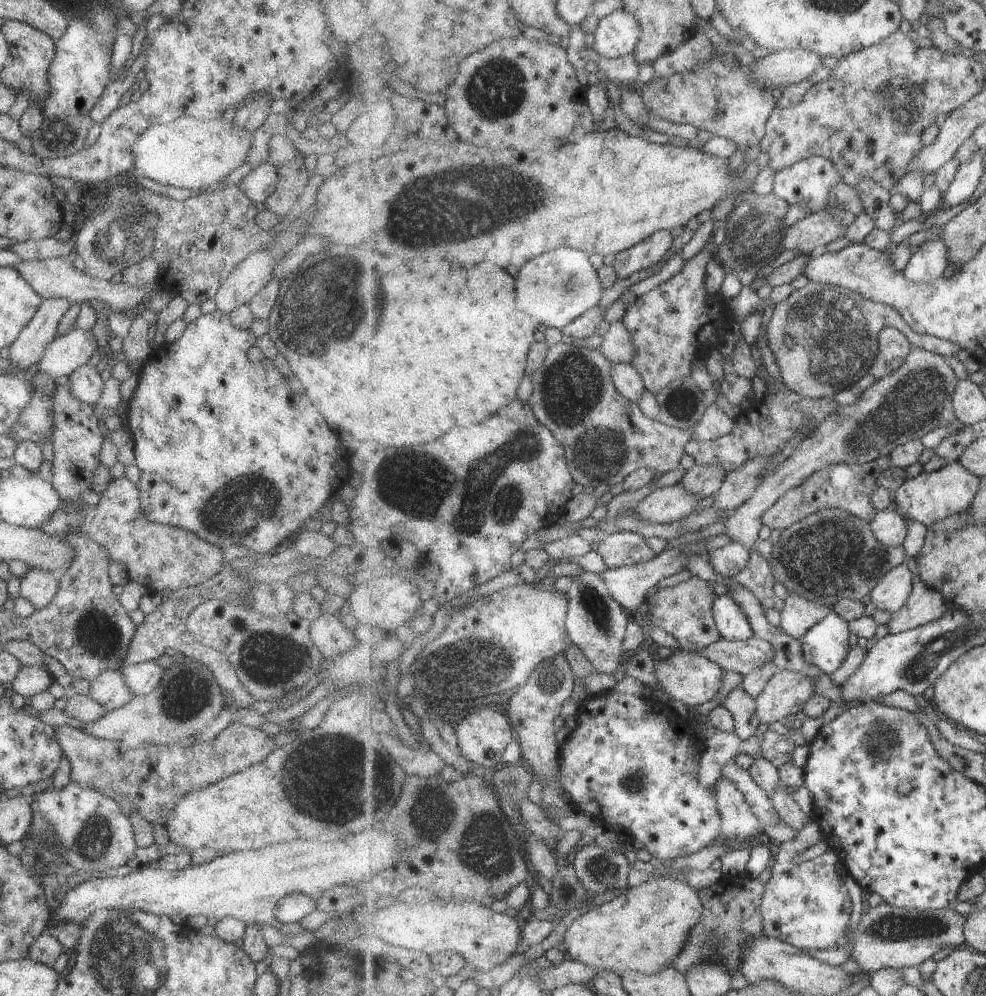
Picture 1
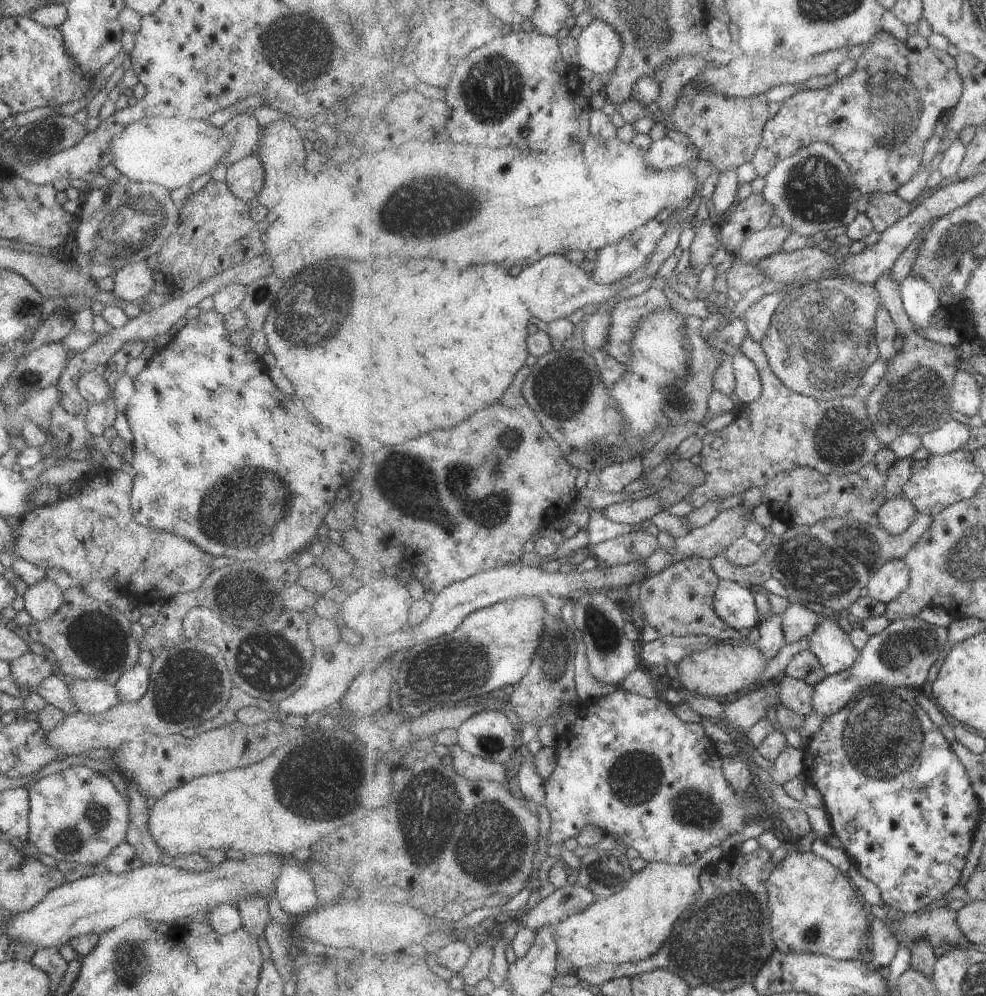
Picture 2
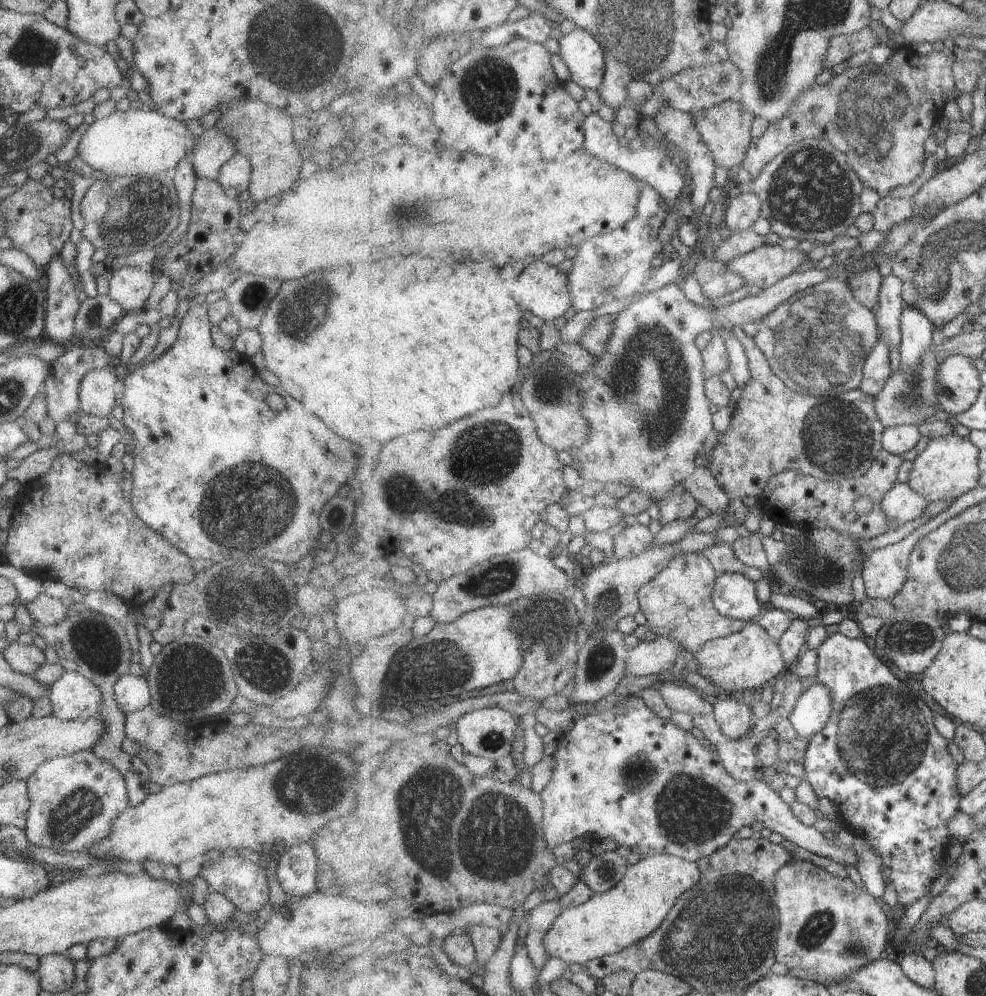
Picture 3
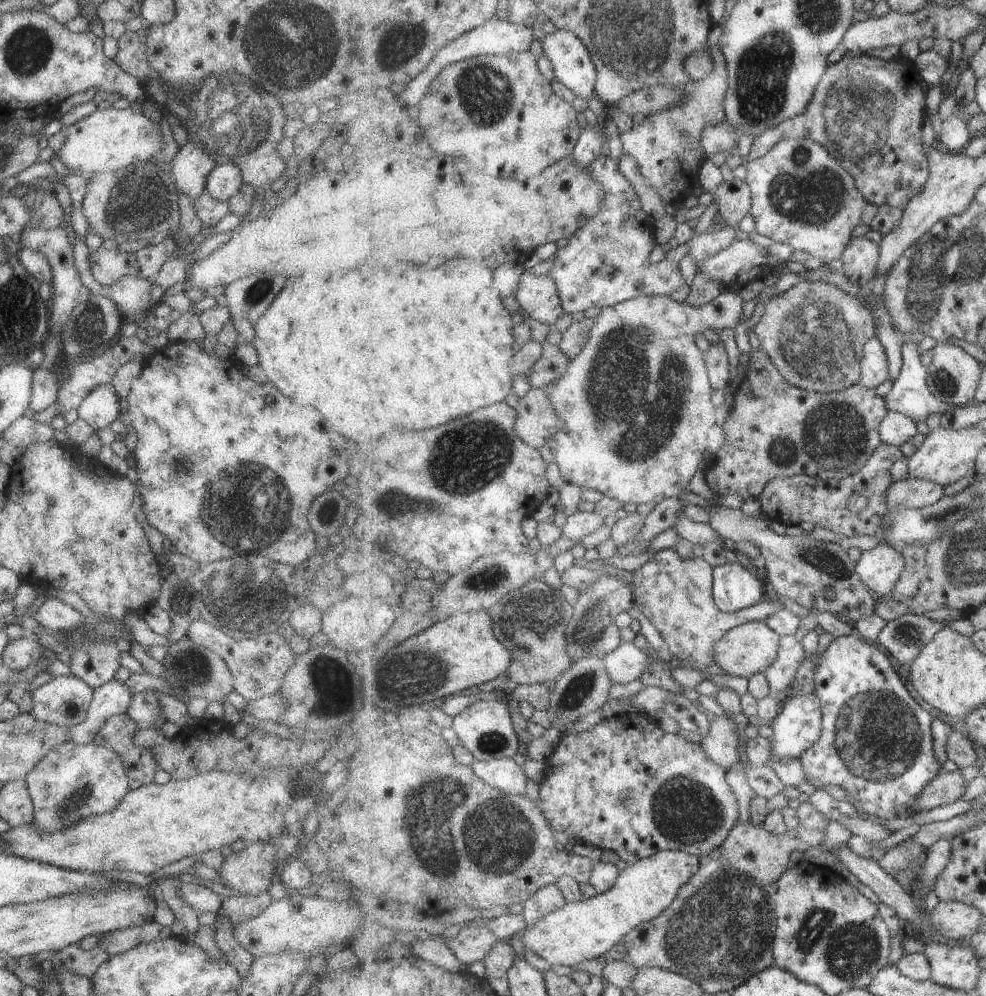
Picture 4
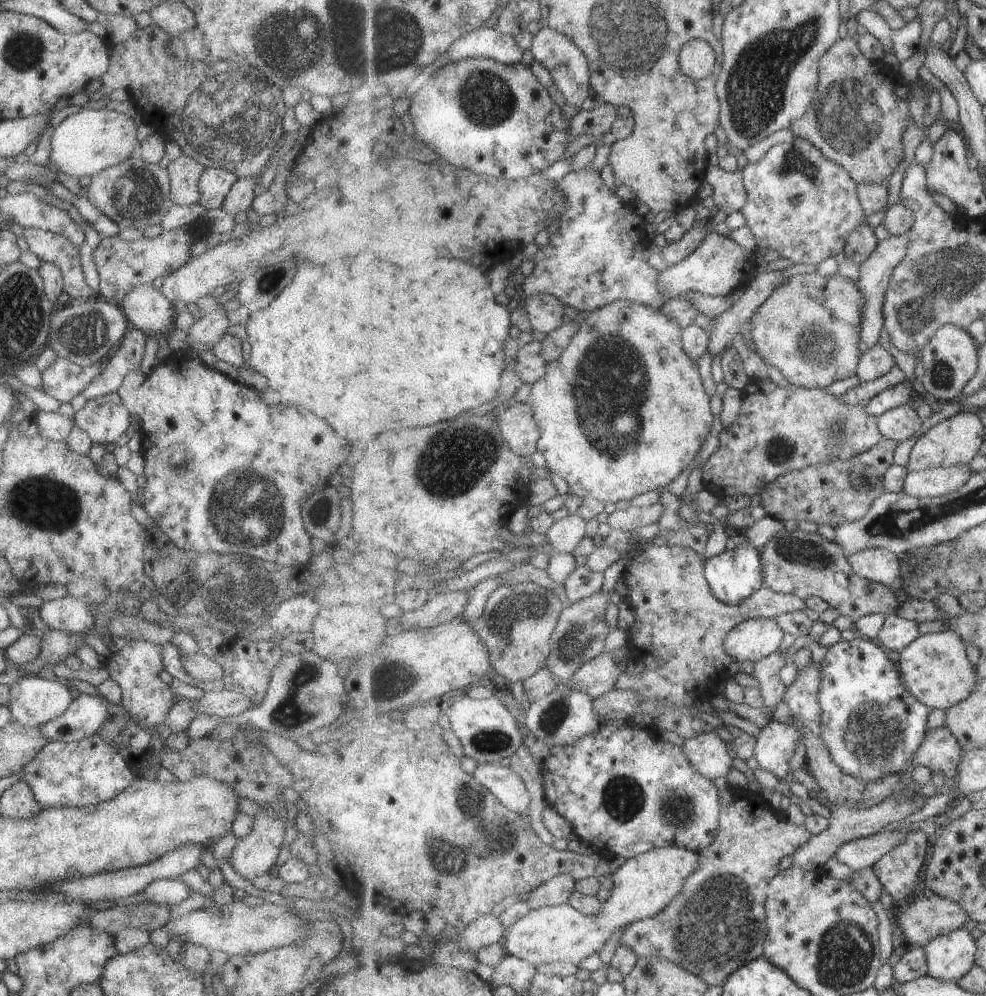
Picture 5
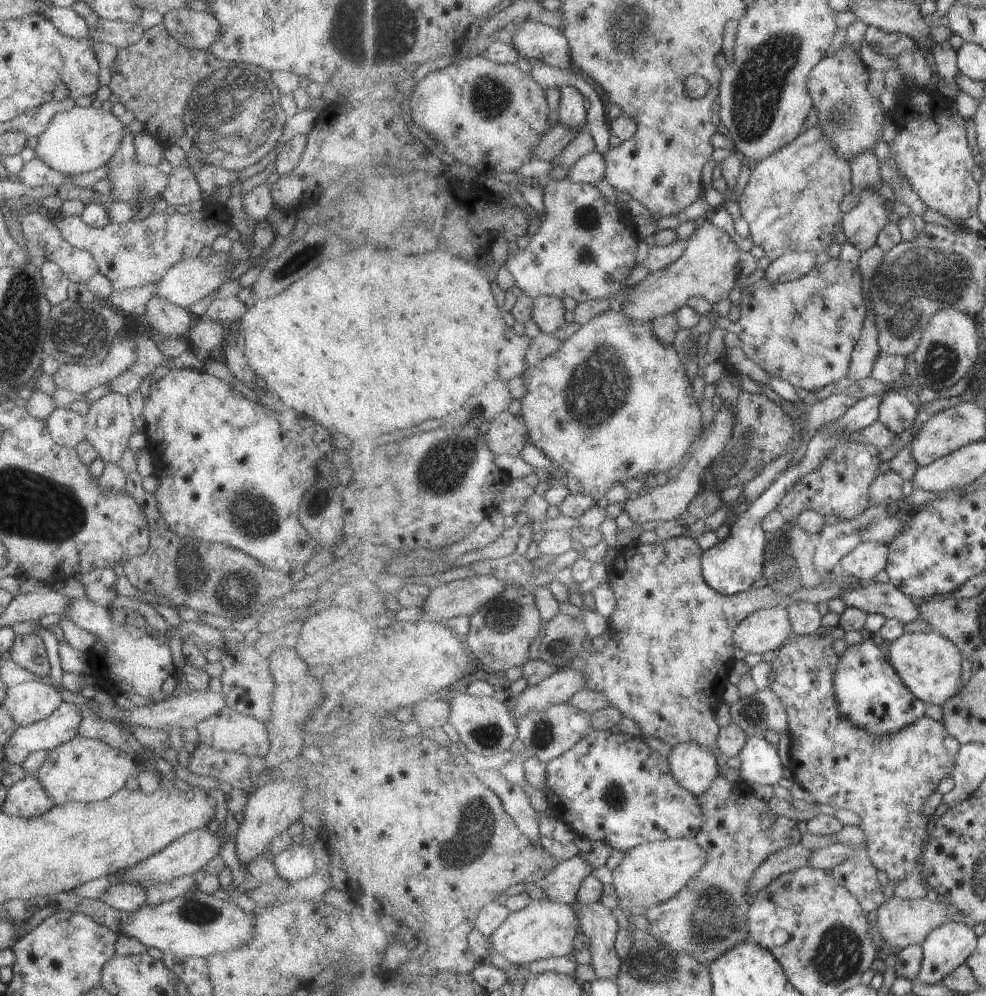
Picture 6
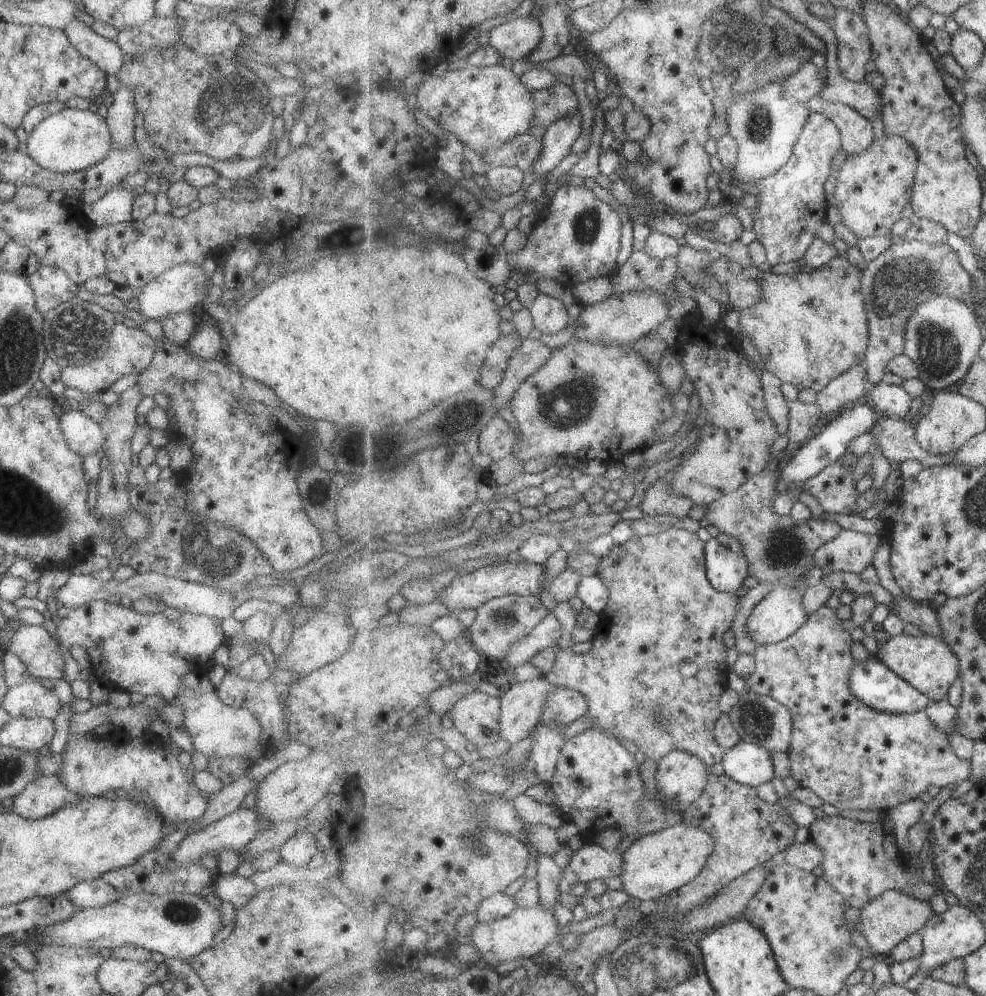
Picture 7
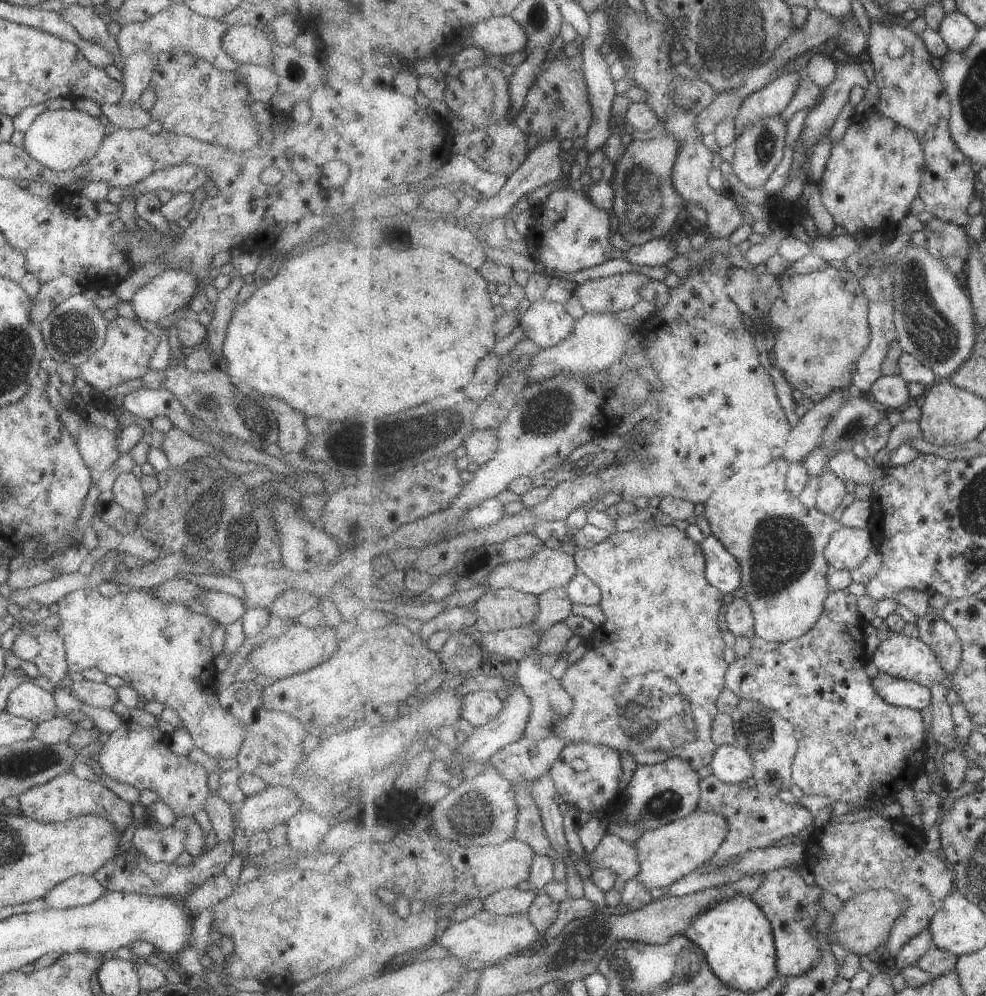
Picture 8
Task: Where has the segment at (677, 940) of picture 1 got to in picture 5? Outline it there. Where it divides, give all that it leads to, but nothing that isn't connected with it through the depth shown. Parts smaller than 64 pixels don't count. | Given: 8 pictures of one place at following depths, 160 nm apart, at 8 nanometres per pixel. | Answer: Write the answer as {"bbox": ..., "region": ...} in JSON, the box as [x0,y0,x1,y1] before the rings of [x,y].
{"bbox":[502,846,700,966],"region":[[[683,846],[656,848],[625,860],[613,874],[611,898],[603,902],[599,914],[583,914],[570,903],[531,910],[525,918],[507,929],[502,944],[509,955],[522,958],[535,966],[554,962],[579,964],[581,960],[597,954],[619,928],[627,928],[634,922],[662,913],[699,867],[700,855]]]}

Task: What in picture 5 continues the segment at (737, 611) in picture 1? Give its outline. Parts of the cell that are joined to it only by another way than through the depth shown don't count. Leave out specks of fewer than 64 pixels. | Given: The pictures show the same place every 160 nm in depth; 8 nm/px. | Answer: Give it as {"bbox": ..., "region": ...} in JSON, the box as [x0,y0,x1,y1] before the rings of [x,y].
{"bbox":[706,540,765,605],"region":[[[749,540],[738,545],[735,550],[725,551],[716,557],[706,558],[706,577],[715,596],[728,605],[740,605],[765,586],[762,550]]]}

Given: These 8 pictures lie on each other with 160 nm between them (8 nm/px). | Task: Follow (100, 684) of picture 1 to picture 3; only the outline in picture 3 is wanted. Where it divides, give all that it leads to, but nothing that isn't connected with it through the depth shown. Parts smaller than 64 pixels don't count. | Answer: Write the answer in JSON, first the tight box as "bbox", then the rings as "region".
{"bbox":[47,671,102,719],"region":[[[64,671],[49,688],[47,698],[52,706],[52,715],[58,719],[86,719],[100,709],[102,698],[99,689],[82,674]]]}

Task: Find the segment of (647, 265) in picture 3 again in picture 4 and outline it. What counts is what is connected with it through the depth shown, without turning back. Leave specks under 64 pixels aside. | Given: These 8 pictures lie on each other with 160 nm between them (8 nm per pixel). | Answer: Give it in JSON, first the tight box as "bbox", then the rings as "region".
{"bbox":[548,155,692,314],"region":[[[601,155],[586,168],[606,190],[604,207],[596,219],[573,235],[566,249],[559,250],[553,258],[548,275],[558,286],[565,312],[577,314],[589,308],[609,308],[642,296],[670,296],[685,302],[692,285],[683,278],[677,262],[671,259],[653,264],[649,260],[657,244],[655,220],[641,206],[641,198],[633,184],[621,174],[618,162]]]}

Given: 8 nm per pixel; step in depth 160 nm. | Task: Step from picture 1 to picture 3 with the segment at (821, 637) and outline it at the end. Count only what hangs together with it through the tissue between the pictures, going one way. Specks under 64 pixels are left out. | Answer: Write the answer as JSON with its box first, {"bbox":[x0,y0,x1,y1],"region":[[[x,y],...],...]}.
{"bbox":[805,632,962,907],"region":[[[837,632],[825,637],[816,650],[818,654],[818,675],[816,680],[822,682],[831,689],[834,694],[834,712],[830,716],[827,726],[819,736],[813,738],[811,748],[805,756],[805,777],[813,792],[820,798],[826,797],[834,804],[834,808],[840,818],[839,823],[853,836],[863,838],[871,848],[880,856],[881,874],[884,884],[893,886],[898,896],[899,905],[910,907],[929,895],[929,890],[933,888],[933,882],[946,871],[946,849],[952,844],[951,832],[949,832],[949,822],[957,816],[959,812],[959,802],[962,794],[958,789],[958,768],[955,758],[949,753],[948,740],[938,731],[934,723],[934,712],[931,708],[919,700],[913,692],[901,684],[895,674],[881,662],[881,658],[875,656],[875,652],[863,642],[863,638],[851,640],[843,634]]]}

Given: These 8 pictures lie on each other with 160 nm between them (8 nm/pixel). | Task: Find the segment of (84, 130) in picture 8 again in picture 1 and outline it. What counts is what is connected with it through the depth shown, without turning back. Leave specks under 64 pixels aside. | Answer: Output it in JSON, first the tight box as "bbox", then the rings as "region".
{"bbox":[129,117,251,192],"region":[[[180,117],[171,122],[153,124],[129,146],[135,158],[133,172],[169,187],[200,192],[220,182],[243,164],[251,138],[250,132],[221,118],[199,121],[194,117]]]}

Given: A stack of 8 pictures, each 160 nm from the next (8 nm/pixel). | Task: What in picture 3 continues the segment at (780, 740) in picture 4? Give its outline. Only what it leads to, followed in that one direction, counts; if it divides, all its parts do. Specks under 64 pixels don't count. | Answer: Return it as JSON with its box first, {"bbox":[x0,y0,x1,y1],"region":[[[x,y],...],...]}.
{"bbox":[789,680,834,738],"region":[[[815,680],[800,696],[789,720],[799,736],[810,738],[823,732],[834,712],[834,694],[822,682]]]}

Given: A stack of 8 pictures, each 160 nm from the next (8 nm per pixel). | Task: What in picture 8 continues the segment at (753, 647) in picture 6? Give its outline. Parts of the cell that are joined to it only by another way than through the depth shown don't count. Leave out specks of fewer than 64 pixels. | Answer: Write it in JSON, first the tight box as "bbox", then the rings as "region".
{"bbox":[704,458,843,643],"region":[[[784,458],[775,459],[770,465],[739,471],[727,479],[705,504],[704,517],[711,532],[727,547],[742,568],[743,598],[755,614],[757,636],[775,643],[801,638],[818,623],[830,595],[828,575],[831,566],[826,559],[826,546],[843,523],[835,520],[816,506],[805,506],[790,489],[787,477],[790,463]]]}

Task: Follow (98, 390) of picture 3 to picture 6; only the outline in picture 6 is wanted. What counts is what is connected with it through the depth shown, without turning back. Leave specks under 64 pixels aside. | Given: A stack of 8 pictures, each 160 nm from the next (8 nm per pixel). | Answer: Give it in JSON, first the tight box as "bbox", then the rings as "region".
{"bbox":[84,393,136,463],"region":[[[107,393],[88,405],[84,416],[84,438],[87,439],[103,463],[115,463],[127,444],[127,438],[136,431],[131,416],[131,401],[126,395]]]}

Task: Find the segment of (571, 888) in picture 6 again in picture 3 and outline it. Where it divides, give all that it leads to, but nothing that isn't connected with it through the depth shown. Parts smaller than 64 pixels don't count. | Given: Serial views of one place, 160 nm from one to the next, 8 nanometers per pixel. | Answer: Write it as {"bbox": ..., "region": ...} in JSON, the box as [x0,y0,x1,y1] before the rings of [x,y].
{"bbox":[524,897,565,970],"region":[[[559,897],[551,901],[543,901],[531,912],[529,924],[524,932],[524,942],[535,968],[543,970],[549,962],[550,954],[546,949],[546,936],[558,916],[565,910]]]}

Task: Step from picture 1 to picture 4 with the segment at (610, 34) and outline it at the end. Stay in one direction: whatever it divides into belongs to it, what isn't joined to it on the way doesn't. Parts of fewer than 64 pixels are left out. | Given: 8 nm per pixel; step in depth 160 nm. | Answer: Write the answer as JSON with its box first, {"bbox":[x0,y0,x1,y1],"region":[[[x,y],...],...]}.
{"bbox":[538,29,598,101],"region":[[[558,29],[555,33],[541,35],[540,39],[544,53],[538,58],[538,65],[543,76],[546,76],[551,82],[557,79],[573,90],[578,98],[585,101],[596,96],[598,70],[586,44],[583,44],[574,32],[567,29]]]}

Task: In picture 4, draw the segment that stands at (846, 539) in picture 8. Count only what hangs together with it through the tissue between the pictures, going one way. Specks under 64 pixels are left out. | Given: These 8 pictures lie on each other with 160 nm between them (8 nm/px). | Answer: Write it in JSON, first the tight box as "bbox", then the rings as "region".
{"bbox":[856,545,906,599],"region":[[[879,545],[864,552],[856,563],[859,578],[880,599],[891,596],[905,567],[906,558],[902,551],[891,545]]]}

